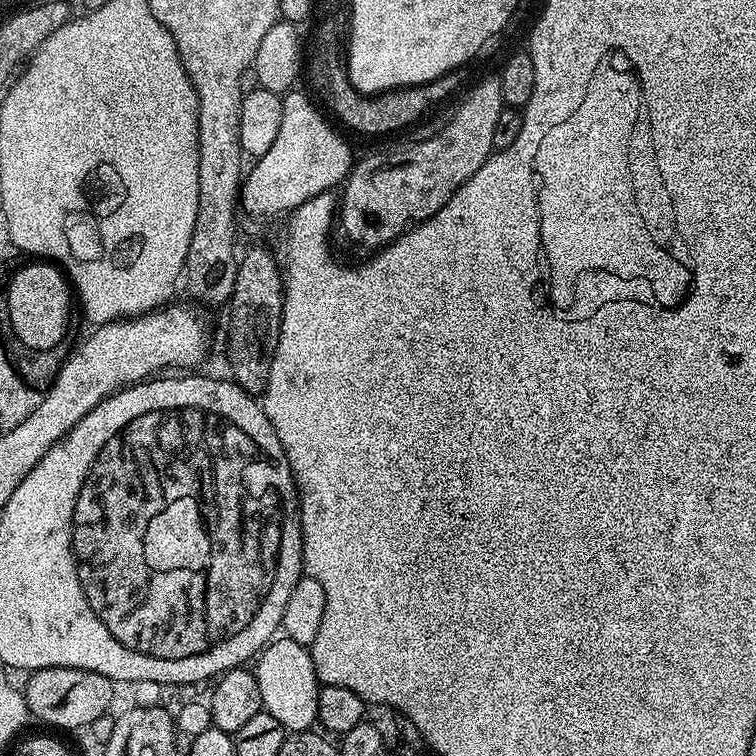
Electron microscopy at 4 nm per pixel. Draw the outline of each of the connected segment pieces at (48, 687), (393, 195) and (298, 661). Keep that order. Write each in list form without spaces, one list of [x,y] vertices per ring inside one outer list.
[[[37,668],[22,691],[29,713],[35,719],[37,716],[44,724],[75,730],[102,718],[111,709],[112,683],[102,674],[81,668]]]
[[[499,79],[484,80],[464,101],[460,109],[452,116],[452,121],[441,132],[433,134],[429,140],[420,140],[401,152],[380,152],[377,156],[368,156],[357,163],[348,173],[348,179],[342,185],[338,196],[338,232],[352,248],[364,254],[375,254],[381,248],[388,247],[409,228],[422,220],[429,220],[461,188],[469,178],[482,167],[492,155],[494,149],[493,133],[498,116],[505,110]]]
[[[287,638],[273,639],[255,657],[254,671],[263,711],[278,718],[289,733],[307,732],[317,723],[318,694],[322,685],[316,677],[312,653],[307,647]]]

